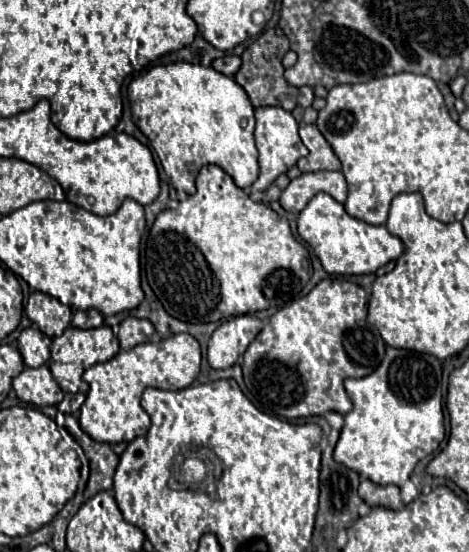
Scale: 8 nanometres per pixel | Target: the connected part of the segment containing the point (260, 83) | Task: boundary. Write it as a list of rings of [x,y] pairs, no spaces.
[[[279,27],[265,29],[241,55],[243,65],[235,73],[235,81],[247,91],[253,107],[263,107],[263,105],[277,105],[287,111],[293,111],[297,105],[297,93],[299,89],[295,85],[289,85],[285,79],[285,69],[281,65],[283,55],[289,51],[289,41],[285,33]]]

